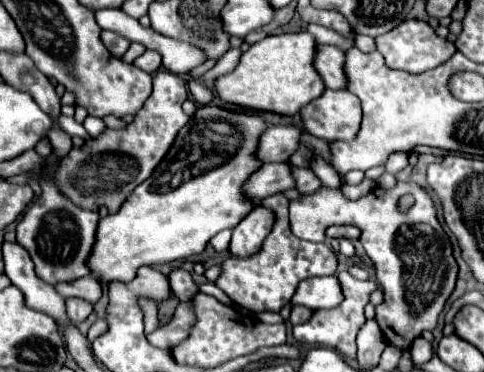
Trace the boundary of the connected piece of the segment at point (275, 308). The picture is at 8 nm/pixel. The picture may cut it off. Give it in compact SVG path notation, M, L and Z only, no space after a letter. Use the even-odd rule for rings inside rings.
M283 193L263 199L261 205L265 209L271 209L275 215L275 225L273 225L271 233L267 235L267 239L263 241L261 251L247 259L233 257L233 259L223 261L221 275L215 281L215 285L219 289L223 289L239 307L243 307L247 311L279 313L279 309L291 301L297 285L303 279L333 275L337 269L337 257L331 251L331 247L325 243L309 243L309 241L301 241L301 239L293 237L293 233L289 229L289 217L287 217L289 199Z

